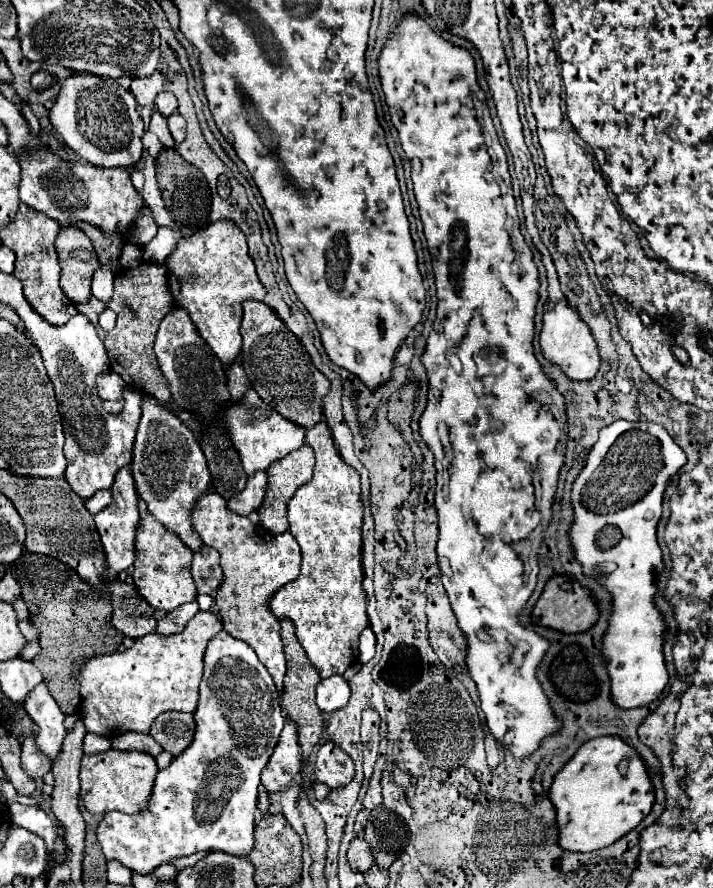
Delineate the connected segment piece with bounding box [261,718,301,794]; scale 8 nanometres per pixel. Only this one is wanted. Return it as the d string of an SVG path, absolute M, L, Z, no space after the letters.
M287 718L277 748L269 764L261 772L261 784L269 794L281 792L285 786L293 782L299 770L301 770L301 746L297 742L297 724Z

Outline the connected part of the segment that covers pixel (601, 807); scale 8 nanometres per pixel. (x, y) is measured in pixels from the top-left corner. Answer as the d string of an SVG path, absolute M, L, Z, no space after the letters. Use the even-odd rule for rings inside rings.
M601 736L579 748L579 752L559 770L549 792L557 812L559 846L569 852L593 852L611 846L631 832L651 810L655 794L651 792L641 756L617 736ZM621 762L627 766L621 770Z

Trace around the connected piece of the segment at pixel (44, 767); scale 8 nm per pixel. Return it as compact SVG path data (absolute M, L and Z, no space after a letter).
M27 738L21 748L23 748L23 754L21 754L23 770L25 770L31 778L35 778L35 780L43 778L43 776L51 770L51 764L47 762L47 756L39 754L39 750L37 750L35 744L33 744L33 738Z

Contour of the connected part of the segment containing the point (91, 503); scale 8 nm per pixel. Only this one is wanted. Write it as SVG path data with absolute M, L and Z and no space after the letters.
M101 490L101 492L97 492L95 496L91 496L89 500L85 500L85 506L87 506L87 510L91 512L91 514L97 514L97 512L101 512L105 506L109 506L111 504L111 490Z

